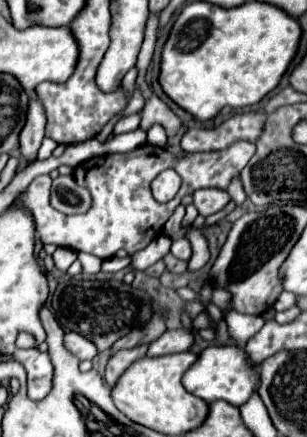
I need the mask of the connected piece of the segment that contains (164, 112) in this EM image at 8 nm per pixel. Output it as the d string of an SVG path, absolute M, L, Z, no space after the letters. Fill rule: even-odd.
M156 94L146 102L146 106L142 110L140 128L148 130L152 124L162 124L166 128L166 132L168 132L168 138L174 138L178 134L178 128L182 126L178 116Z

